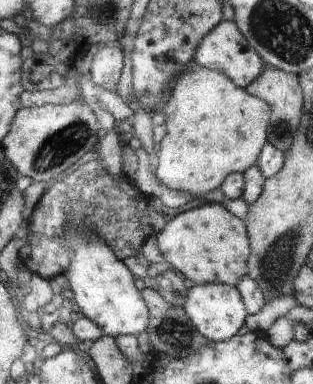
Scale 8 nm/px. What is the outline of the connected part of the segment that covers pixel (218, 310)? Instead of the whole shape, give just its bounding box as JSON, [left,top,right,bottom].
[183,284,246,342]

